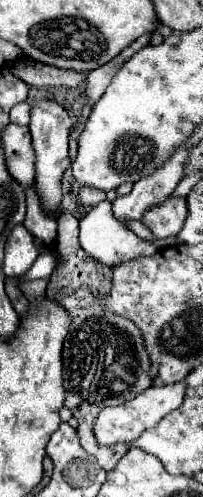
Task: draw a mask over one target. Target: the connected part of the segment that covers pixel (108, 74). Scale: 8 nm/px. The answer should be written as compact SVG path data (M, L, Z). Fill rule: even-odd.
M149 32L143 34L143 36L137 38L133 44L129 44L125 50L121 50L113 60L109 60L107 64L103 64L103 66L99 66L99 68L95 68L95 70L91 70L91 72L87 74L87 76L89 76L87 96L89 96L89 104L91 104L91 106L103 96L105 88L109 86L109 82L111 82L111 78L117 74L117 70L119 70L135 52L139 52L141 48L145 48L145 46L149 44L149 38L151 38Z

